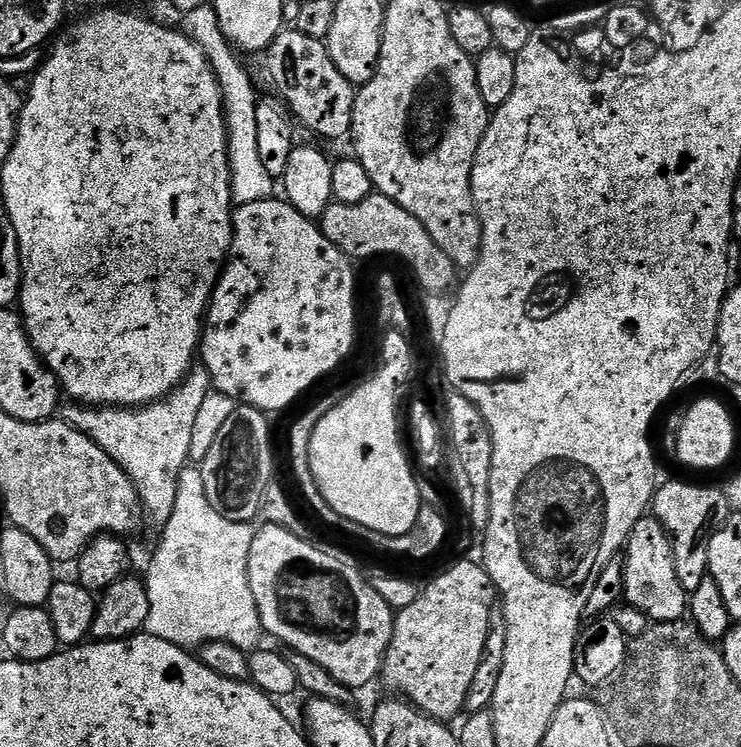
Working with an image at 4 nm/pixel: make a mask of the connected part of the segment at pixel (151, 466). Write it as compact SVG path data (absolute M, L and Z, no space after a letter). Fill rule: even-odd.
M203 366L188 373L183 384L162 400L143 408L105 408L70 404L63 409L63 419L84 432L104 453L114 458L134 482L141 507L154 516L156 525L162 526L173 513L178 482L189 463L190 442L197 413L211 392L212 379Z

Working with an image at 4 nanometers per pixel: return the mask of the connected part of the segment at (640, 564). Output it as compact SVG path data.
M645 514L628 535L626 551L622 556L624 562L624 600L642 614L646 614L652 622L670 622L685 619L688 612L689 593L684 591L682 582L678 582L678 570L674 566L674 550L668 531L662 522L651 514Z

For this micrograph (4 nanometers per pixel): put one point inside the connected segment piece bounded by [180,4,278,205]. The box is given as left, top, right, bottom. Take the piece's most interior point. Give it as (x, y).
(250, 183)

